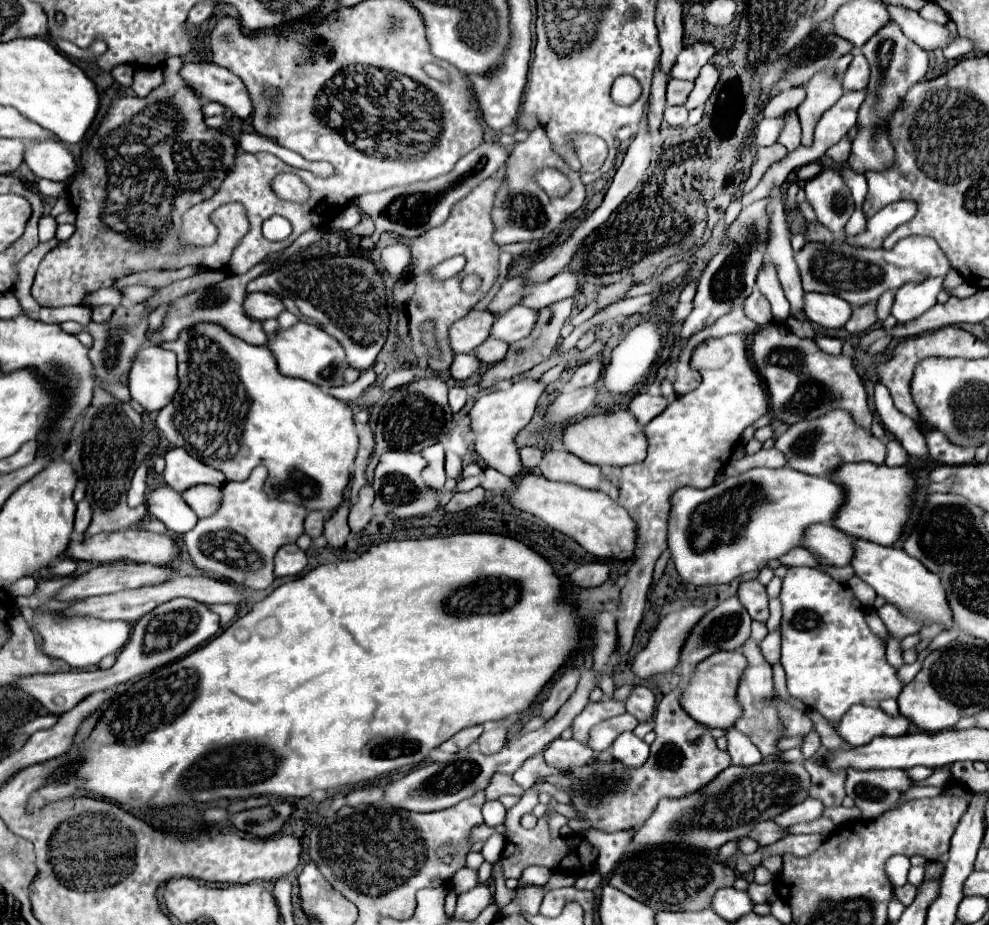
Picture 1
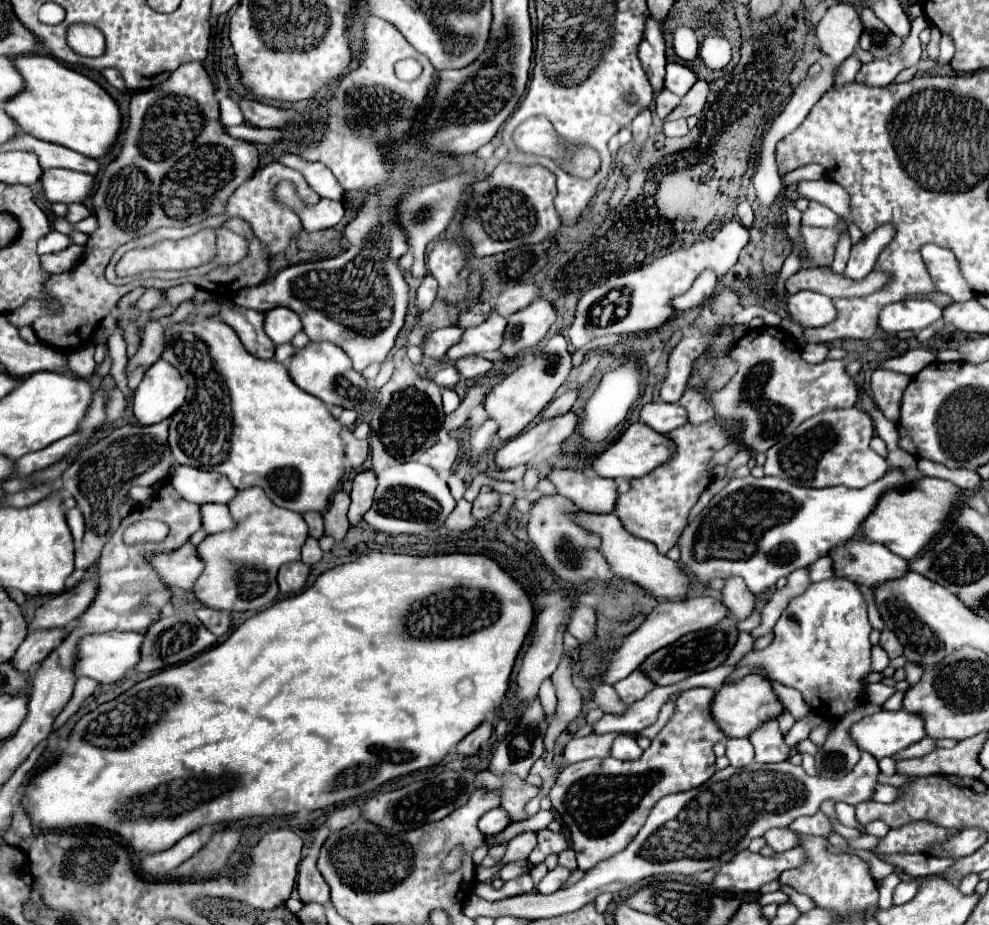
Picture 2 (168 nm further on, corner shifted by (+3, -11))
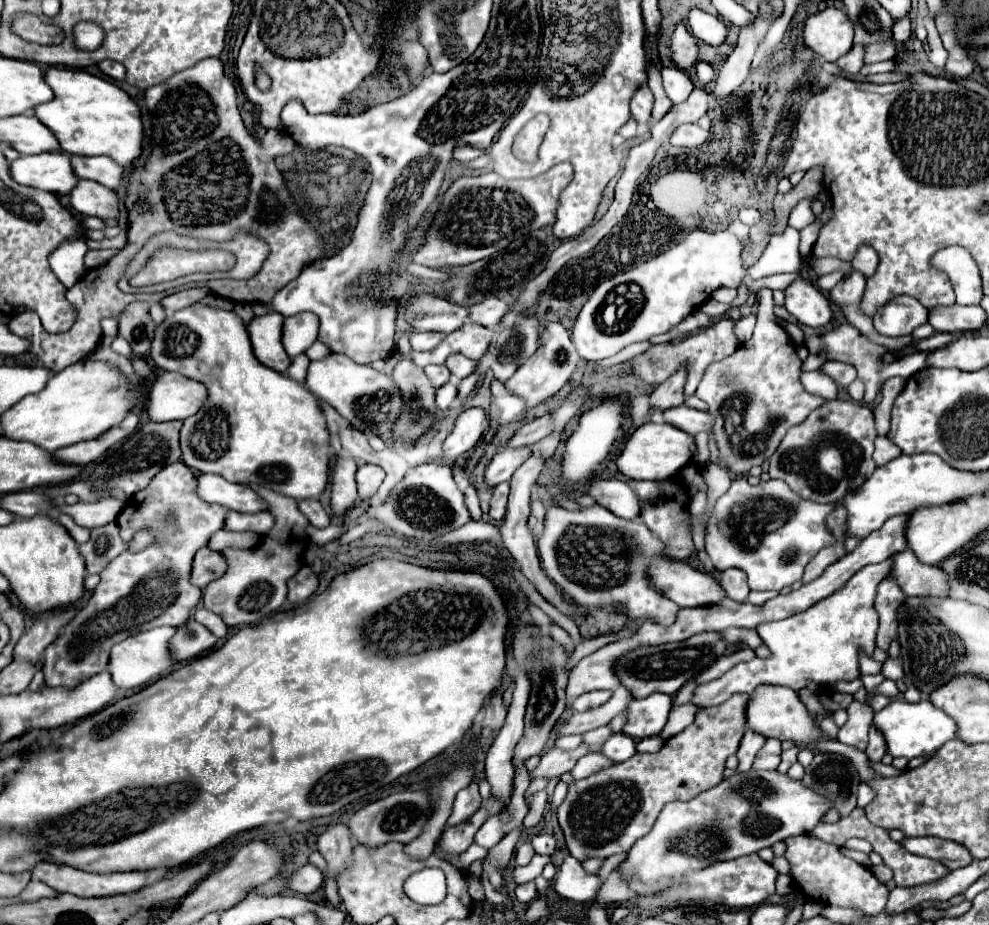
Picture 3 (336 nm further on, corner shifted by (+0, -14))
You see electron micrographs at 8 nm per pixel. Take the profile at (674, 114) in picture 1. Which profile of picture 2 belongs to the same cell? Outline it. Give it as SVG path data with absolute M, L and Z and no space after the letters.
M675 119L675 121L665 121L663 123L663 133L667 137L683 137L687 133L687 123L685 119Z

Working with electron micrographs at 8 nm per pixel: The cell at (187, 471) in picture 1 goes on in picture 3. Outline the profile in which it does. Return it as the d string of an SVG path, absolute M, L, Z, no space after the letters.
M200 474L198 476L198 496L212 504L222 504L236 512L256 514L268 510L268 504L244 484L232 484L218 474Z

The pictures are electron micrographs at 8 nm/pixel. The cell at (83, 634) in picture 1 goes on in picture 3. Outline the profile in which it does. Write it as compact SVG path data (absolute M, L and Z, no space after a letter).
M160 626L160 628L152 628L148 632L140 632L136 636L128 636L126 640L118 642L112 648L112 656L110 656L110 664L108 664L112 682L120 688L130 690L130 688L144 688L148 684L164 678L166 674L170 674L172 668L178 664L178 660L172 656L172 650L170 650L172 634L176 634L176 628Z

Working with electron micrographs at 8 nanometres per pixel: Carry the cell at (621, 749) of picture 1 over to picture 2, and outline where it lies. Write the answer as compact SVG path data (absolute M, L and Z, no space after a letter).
M619 735L613 741L611 757L621 759L621 761L637 761L637 759L641 759L641 755L643 755L643 751L637 745L637 741L635 741L633 735Z

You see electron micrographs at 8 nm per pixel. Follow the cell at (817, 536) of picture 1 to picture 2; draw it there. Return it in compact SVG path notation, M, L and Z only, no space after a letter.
M849 539L849 543L833 547L829 557L837 577L845 577L853 583L865 583L869 587L881 581L897 579L907 571L905 559L893 555L885 545L871 541Z

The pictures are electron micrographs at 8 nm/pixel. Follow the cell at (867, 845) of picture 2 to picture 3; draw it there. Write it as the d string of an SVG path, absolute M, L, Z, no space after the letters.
M924 836L924 838L906 838L902 842L902 846L908 852L914 852L918 856L928 856L934 858L938 862L942 862L944 866L948 866L950 870L956 870L960 866L968 866L968 862L972 862L970 852L952 840L942 840L936 836Z

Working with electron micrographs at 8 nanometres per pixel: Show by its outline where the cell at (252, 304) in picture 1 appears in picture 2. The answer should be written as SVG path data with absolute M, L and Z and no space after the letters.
M277 307L265 313L265 333L273 339L273 343L289 343L295 333L301 331L301 321L297 313Z

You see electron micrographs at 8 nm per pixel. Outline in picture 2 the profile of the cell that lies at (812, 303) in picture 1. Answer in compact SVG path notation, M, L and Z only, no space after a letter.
M799 291L789 295L787 309L801 327L823 327L837 319L833 299L813 291Z

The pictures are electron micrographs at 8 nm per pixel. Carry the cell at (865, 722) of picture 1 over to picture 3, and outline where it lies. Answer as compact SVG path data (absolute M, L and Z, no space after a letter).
M894 700L884 710L874 714L874 726L884 734L888 752L892 756L904 756L908 760L918 756L930 756L940 750L948 740L956 738L956 722L940 708L932 706L932 702L928 700L920 700L914 704L906 700Z

